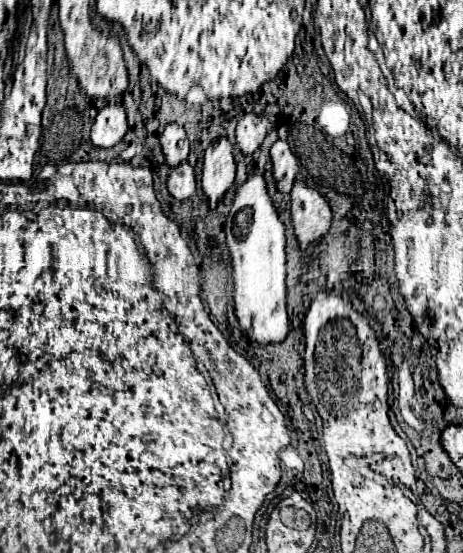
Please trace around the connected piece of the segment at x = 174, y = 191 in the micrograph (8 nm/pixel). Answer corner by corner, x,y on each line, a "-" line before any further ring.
188,161
178,165
170,177
168,177
168,191
176,199
188,199
196,191
196,179
194,179
194,169
190,167

